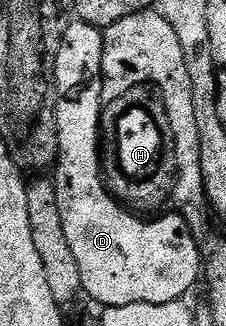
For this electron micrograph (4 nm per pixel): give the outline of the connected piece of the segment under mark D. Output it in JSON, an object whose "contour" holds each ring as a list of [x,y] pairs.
{"contour":[[[79,19],[73,20],[73,22],[73,25],[70,23],[64,25],[64,40],[58,51],[58,63],[56,64],[56,122],[58,123],[60,155],[56,158],[54,166],[54,180],[58,191],[58,211],[62,211],[62,227],[66,227],[66,239],[74,251],[74,260],[78,263],[78,271],[82,271],[84,293],[87,296],[92,296],[100,304],[100,307],[126,307],[130,303],[150,303],[155,306],[158,303],[170,303],[187,298],[187,293],[201,280],[202,262],[196,236],[192,234],[192,229],[184,222],[184,218],[179,215],[164,215],[159,219],[141,219],[135,212],[129,211],[123,204],[118,203],[117,198],[106,188],[106,181],[102,176],[102,134],[100,132],[100,110],[102,108],[102,87],[104,86],[104,77],[102,76],[104,35],[101,30],[94,28],[90,23]]]}

